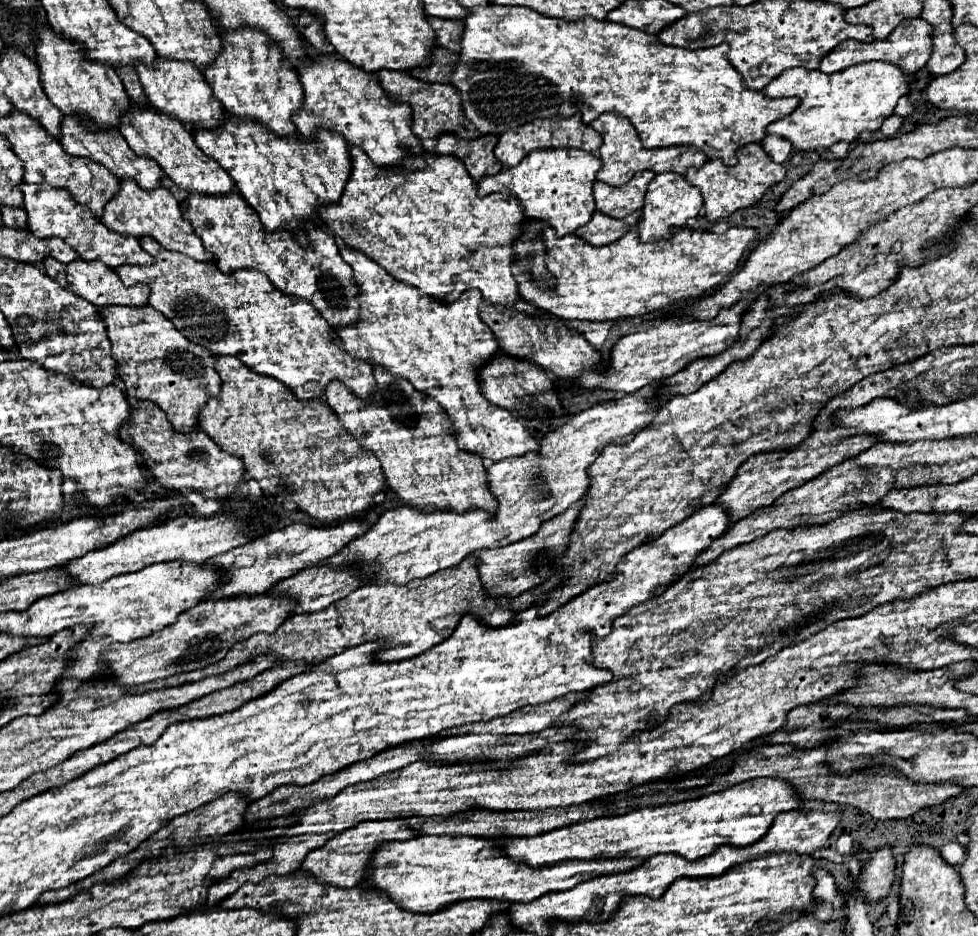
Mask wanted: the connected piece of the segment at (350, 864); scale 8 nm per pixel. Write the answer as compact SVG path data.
M369 820L369 822L359 822L357 826L343 830L337 834L337 838L331 838L325 846L311 850L305 860L301 862L299 870L309 872L317 882L337 886L337 888L355 888L363 876L365 876L365 866L371 858L371 852L377 848L377 844L387 842L387 840L409 840L413 838L415 832L411 826L407 826L403 820Z

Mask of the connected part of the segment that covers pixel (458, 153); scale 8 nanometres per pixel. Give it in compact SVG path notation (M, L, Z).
M455 134L455 142L451 140L449 144L445 142L445 138L437 138L435 152L437 154L455 152L455 158L459 158L465 164L469 176L475 182L479 182L481 178L493 176L503 168L501 162L493 154L495 144L497 144L497 136L491 136L491 134L473 138L473 140L463 140L463 138L457 138L457 134Z

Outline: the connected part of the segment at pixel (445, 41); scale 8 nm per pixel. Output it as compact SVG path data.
M427 16L427 20L429 20L431 28L435 30L437 46L443 46L451 52L459 52L463 20L445 20L445 18L433 18L433 16Z

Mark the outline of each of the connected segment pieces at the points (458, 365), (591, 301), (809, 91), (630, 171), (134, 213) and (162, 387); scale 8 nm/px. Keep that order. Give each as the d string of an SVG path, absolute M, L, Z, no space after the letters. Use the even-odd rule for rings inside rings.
M343 248L341 250L343 260L353 268L357 286L361 290L361 314L355 322L355 326L339 328L337 338L343 350L357 360L365 360L373 366L383 368L385 372L393 376L401 376L409 380L419 392L425 396L437 400L443 410L447 412L449 420L453 422L453 436L457 444L471 452L479 454L485 460L503 460L509 456L521 456L529 450L537 450L539 444L527 430L525 422L513 416L511 412L493 406L483 394L481 394L481 384L479 384L479 370L485 362L489 362L497 350L497 338L493 332L483 324L479 318L479 304L483 302L479 290L467 290L457 302L441 302L433 300L429 296L423 296L417 288L407 286L399 280L395 280L391 274L387 274L377 262L367 258L365 254L353 250L353 248Z
M531 220L517 244L517 258L525 258L525 242L531 242L541 228L547 250L545 266L557 278L557 286L553 292L539 288L527 268L519 266L515 270L519 294L537 308L565 320L619 320L651 314L689 298L695 300L703 292L727 282L739 266L743 252L759 236L757 228L741 226L733 226L725 234L677 228L669 238L643 244L637 230L629 230L619 240L597 248L575 234L557 238L551 226Z
M865 62L835 74L823 74L821 70L807 68L789 68L771 80L761 92L767 94L767 98L797 96L801 100L789 116L769 124L767 134L789 140L795 150L817 150L829 148L841 140L853 142L865 130L879 130L883 120L893 114L897 100L909 92L909 82L907 76L889 62Z
M603 114L597 120L593 120L589 124L593 130L597 130L603 136L603 144L599 148L599 158L601 158L601 170L597 172L597 180L605 182L609 186L623 186L627 184L635 172L641 170L653 170L653 172L677 172L677 174L685 174L687 168L699 168L705 164L707 156L701 150L695 148L687 148L687 146L671 146L671 148L653 148L647 150L643 148L633 124L617 114Z
M121 180L121 190L105 206L101 222L109 230L113 230L117 234L133 236L133 238L151 236L153 240L157 240L167 250L181 252L181 254L185 254L185 256L189 256L193 260L199 260L199 262L215 262L215 258L203 248L201 240L195 236L193 226L181 216L179 202L163 186L147 192L147 190L139 188L139 186L135 186L133 180Z
M105 306L99 308L99 314L105 320L107 334L113 344L113 358L119 364L119 376L125 382L127 394L139 400L155 402L167 414L177 432L197 432L201 406L221 392L221 378L215 372L217 358L209 354L209 350L181 336L181 332L151 306ZM153 366L153 380L137 380L137 376L151 372Z

